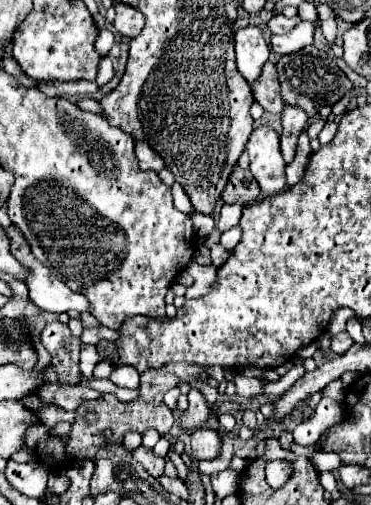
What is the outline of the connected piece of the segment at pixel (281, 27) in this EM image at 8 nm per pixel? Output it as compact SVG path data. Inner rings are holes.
M272 16L272 20L268 22L268 30L272 34L286 34L288 30L292 30L292 26L296 26L296 22L300 22L300 16L296 18L286 18L286 16Z

